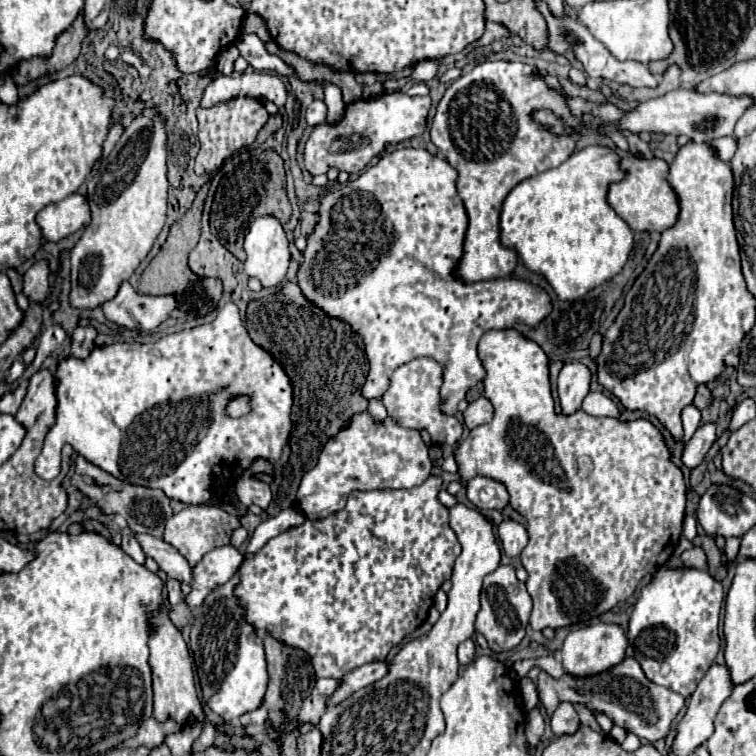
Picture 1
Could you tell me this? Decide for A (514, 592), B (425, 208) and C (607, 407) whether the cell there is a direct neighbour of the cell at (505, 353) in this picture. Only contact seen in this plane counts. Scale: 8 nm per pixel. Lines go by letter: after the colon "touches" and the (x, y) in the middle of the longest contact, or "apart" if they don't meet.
A: touches (531, 600)
B: touches (479, 343)
C: touches (597, 415)

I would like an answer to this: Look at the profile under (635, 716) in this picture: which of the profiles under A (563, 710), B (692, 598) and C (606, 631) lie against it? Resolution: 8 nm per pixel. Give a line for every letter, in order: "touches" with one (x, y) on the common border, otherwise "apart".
A: touches (559, 703)
B: touches (655, 682)
C: touches (595, 674)

